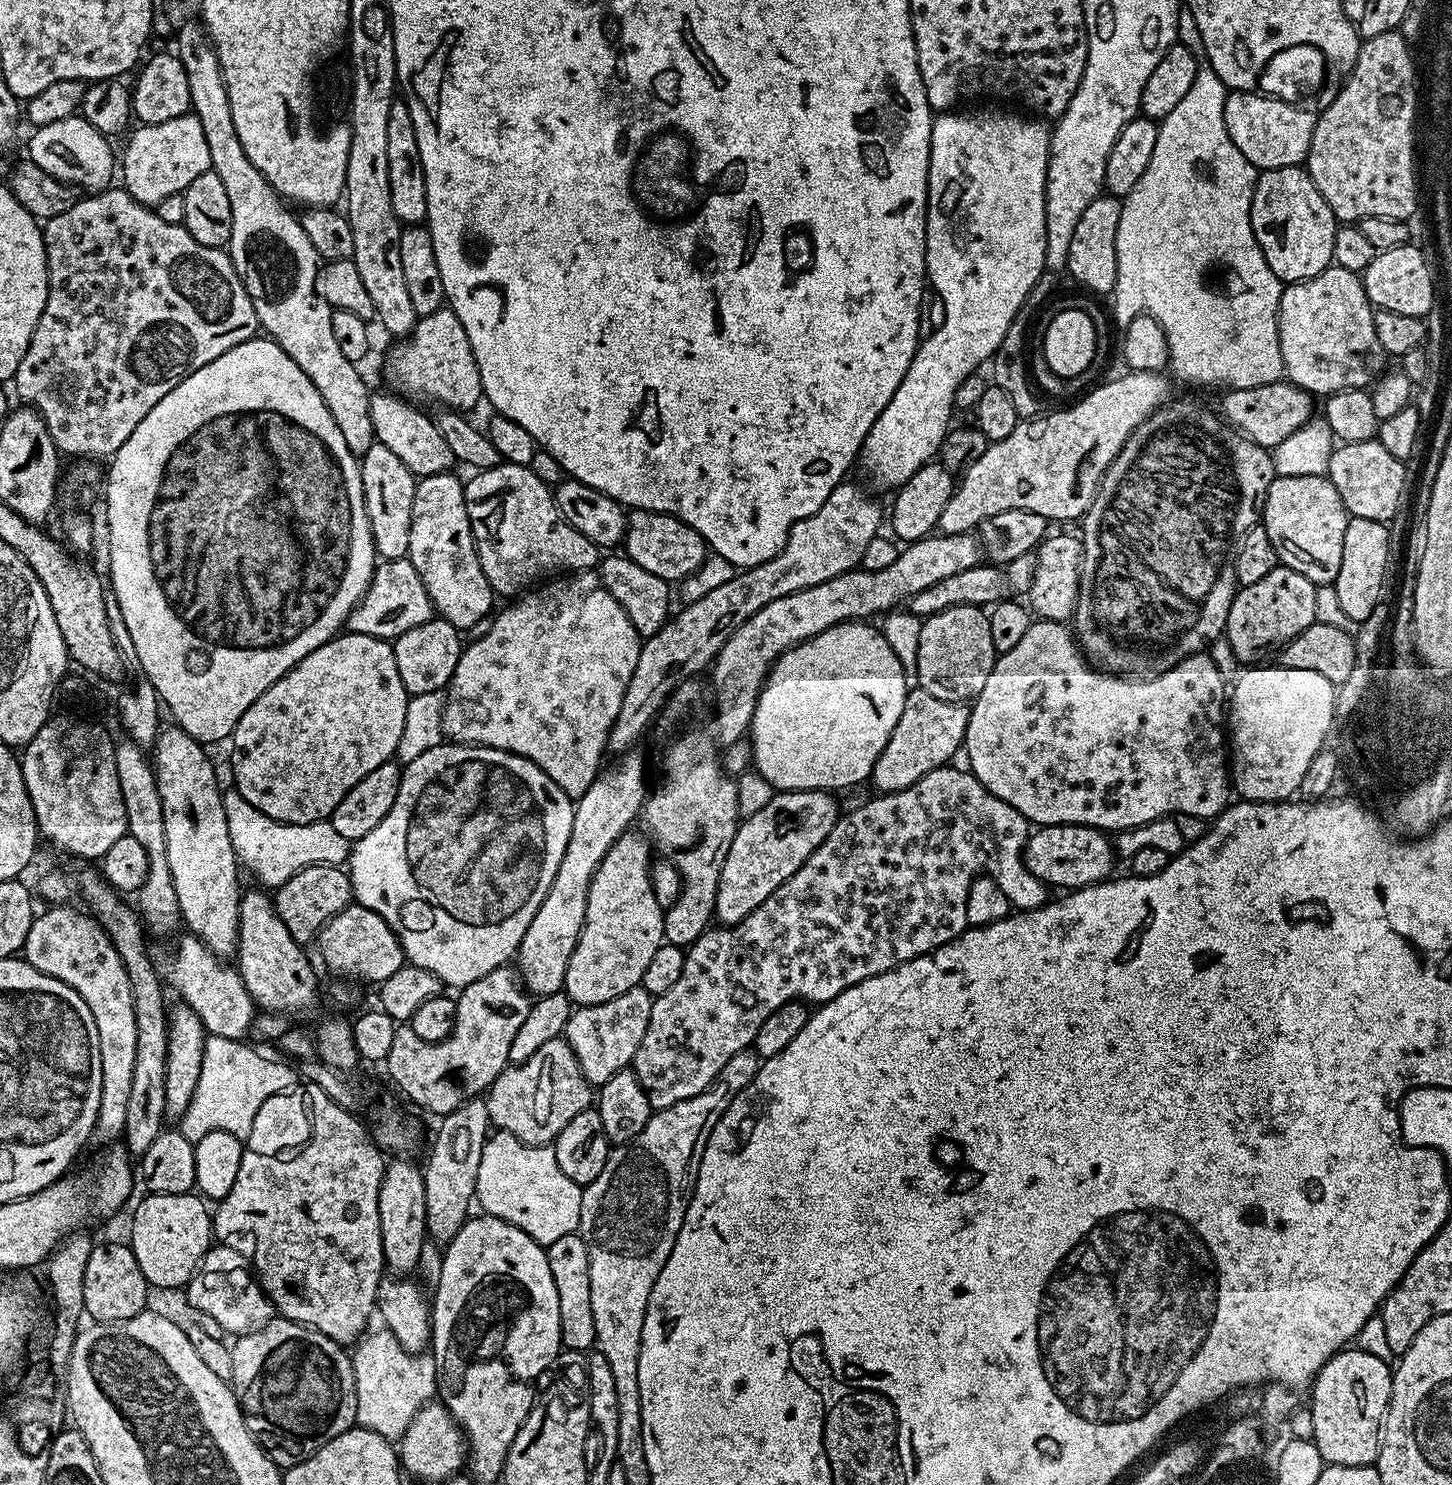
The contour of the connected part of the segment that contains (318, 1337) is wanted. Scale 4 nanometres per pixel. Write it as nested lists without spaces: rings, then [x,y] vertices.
[[[273,1318],[261,1328],[235,1337],[232,1349],[231,1385],[246,1417],[248,1429],[268,1457],[281,1469],[292,1468],[313,1456],[323,1444],[338,1438],[356,1424],[355,1374],[352,1357],[336,1340],[292,1320]]]

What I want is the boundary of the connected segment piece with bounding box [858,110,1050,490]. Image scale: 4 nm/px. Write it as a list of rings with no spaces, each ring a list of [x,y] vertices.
[[[949,110],[937,115],[932,121],[932,145],[930,146],[930,162],[928,163],[928,225],[926,226],[926,242],[924,243],[924,263],[926,265],[926,280],[929,285],[936,287],[935,295],[945,303],[945,322],[942,326],[929,331],[916,345],[916,353],[898,386],[894,390],[894,398],[886,402],[882,414],[870,426],[864,444],[860,447],[858,457],[859,467],[864,467],[864,472],[880,488],[899,490],[903,484],[916,473],[920,467],[929,463],[939,453],[946,434],[950,431],[952,420],[952,407],[956,404],[956,391],[960,383],[975,370],[979,364],[987,365],[992,355],[998,350],[1002,338],[1006,338],[1006,330],[1010,330],[1010,322],[1014,322],[1014,314],[1023,306],[1024,299],[1044,273],[1044,255],[1046,254],[1046,182],[1048,181],[1048,142],[1049,129],[1039,124],[1036,118],[1027,115],[1015,116],[1012,112],[960,112]]]

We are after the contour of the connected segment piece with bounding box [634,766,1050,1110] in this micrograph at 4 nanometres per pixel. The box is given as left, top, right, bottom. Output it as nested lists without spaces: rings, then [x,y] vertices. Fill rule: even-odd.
[[[952,767],[930,770],[930,774],[918,778],[918,782],[914,782],[906,790],[873,795],[873,800],[866,801],[861,808],[856,808],[853,812],[845,811],[822,842],[822,846],[818,846],[818,850],[814,850],[814,854],[806,858],[804,865],[785,884],[778,886],[778,890],[774,890],[774,894],[770,894],[770,898],[766,898],[762,906],[758,906],[745,920],[737,924],[709,927],[708,931],[703,932],[693,944],[688,945],[684,954],[682,978],[678,978],[678,982],[674,982],[674,986],[670,986],[666,994],[653,999],[650,1026],[646,1026],[646,1034],[636,1051],[634,1071],[647,1092],[653,1109],[669,1108],[703,1092],[716,1079],[722,1066],[726,1066],[726,1062],[734,1058],[734,1054],[745,1051],[755,1041],[762,1022],[766,1022],[766,1018],[770,1018],[770,1014],[774,1014],[774,1010],[778,1010],[784,1004],[793,1003],[797,998],[816,1000],[817,1005],[824,1004],[827,1000],[835,1000],[838,994],[842,994],[842,990],[876,976],[879,972],[897,968],[908,960],[924,956],[928,952],[935,952],[946,942],[960,936],[965,928],[969,927],[966,918],[966,898],[970,894],[970,886],[981,873],[991,876],[996,881],[996,885],[1008,895],[1008,901],[1012,903],[1013,909],[1040,908],[1048,903],[1049,885],[1039,880],[1024,862],[1024,843],[1030,835],[1030,821],[1018,810],[1014,810],[1014,806],[990,794],[990,790],[986,790],[986,786],[982,786],[982,782],[978,782],[978,778],[973,776],[971,771],[963,767],[962,769]]]

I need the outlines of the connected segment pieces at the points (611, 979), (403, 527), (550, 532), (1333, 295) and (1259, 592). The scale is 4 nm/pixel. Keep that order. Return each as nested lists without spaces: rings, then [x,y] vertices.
[[[629,830],[614,841],[606,858],[602,858],[602,862],[590,882],[588,901],[586,902],[586,918],[576,943],[576,949],[568,963],[563,986],[563,991],[568,993],[573,1005],[610,1002],[610,998],[618,998],[622,994],[626,994],[626,990],[637,987],[644,979],[646,966],[650,966],[650,958],[654,958],[654,954],[659,950],[661,944],[665,943],[665,909],[660,908],[654,898],[650,855],[648,856],[650,844],[639,831],[637,832]]]
[[[373,442],[370,450],[366,450],[360,460],[360,477],[377,557],[384,560],[405,559],[410,546],[410,518],[414,510],[417,477],[410,470],[406,470],[406,466],[402,466],[402,458],[398,458],[378,442]]]
[[[505,461],[472,476],[464,484],[464,501],[479,564],[493,593],[512,598],[529,589],[538,578],[547,579],[548,572],[591,571],[599,565],[600,549],[565,522],[549,485],[529,465]]]
[[[1329,266],[1322,274],[1318,274],[1312,280],[1299,280],[1297,284],[1289,284],[1281,291],[1280,294],[1280,349],[1282,350],[1282,362],[1284,363],[1284,376],[1291,383],[1297,384],[1303,392],[1312,393],[1316,398],[1327,398],[1338,390],[1346,390],[1347,388],[1363,388],[1367,389],[1385,371],[1384,360],[1386,354],[1382,350],[1382,342],[1378,342],[1378,334],[1374,330],[1374,318],[1372,313],[1373,305],[1368,302],[1368,295],[1364,289],[1364,281],[1357,273],[1346,270],[1345,268],[1337,268]]]
[[[1277,566],[1266,574],[1266,578],[1253,584],[1245,584],[1237,591],[1228,611],[1226,641],[1228,648],[1241,660],[1241,665],[1252,666],[1263,656],[1279,653],[1286,642],[1290,642],[1306,626],[1317,623],[1317,585],[1314,585],[1298,570]]]

